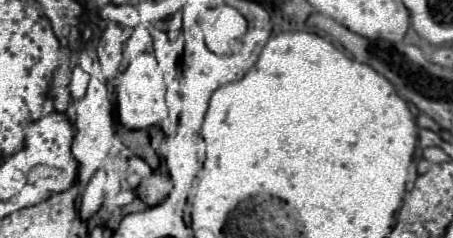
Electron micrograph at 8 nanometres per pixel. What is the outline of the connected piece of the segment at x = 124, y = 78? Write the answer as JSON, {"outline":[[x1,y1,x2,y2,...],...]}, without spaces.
{"outline":[[139,54,135,60,129,62,125,72,121,72,115,80,115,96,117,96,117,116,121,124,133,130,149,128,167,118,167,104,165,104,165,80,163,72,153,54]]}

